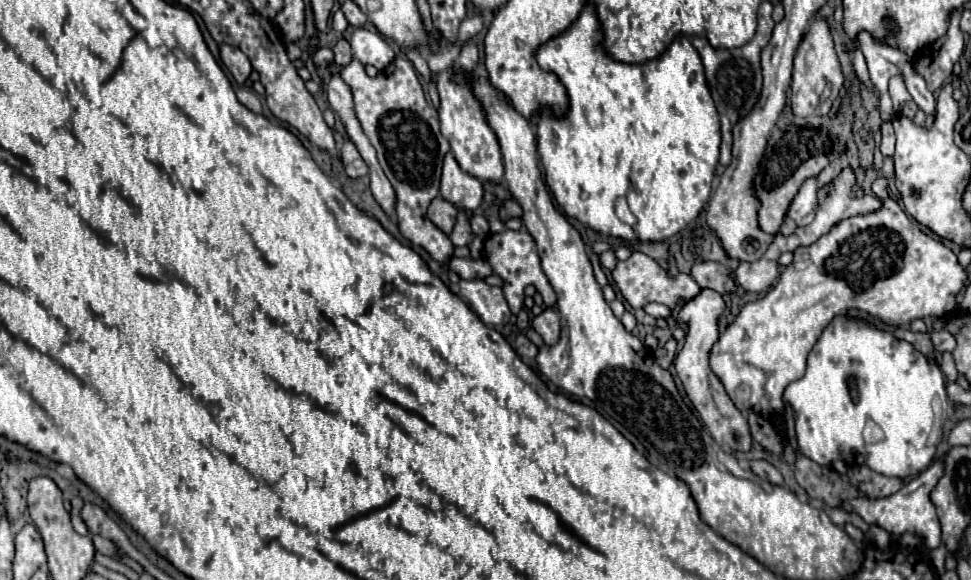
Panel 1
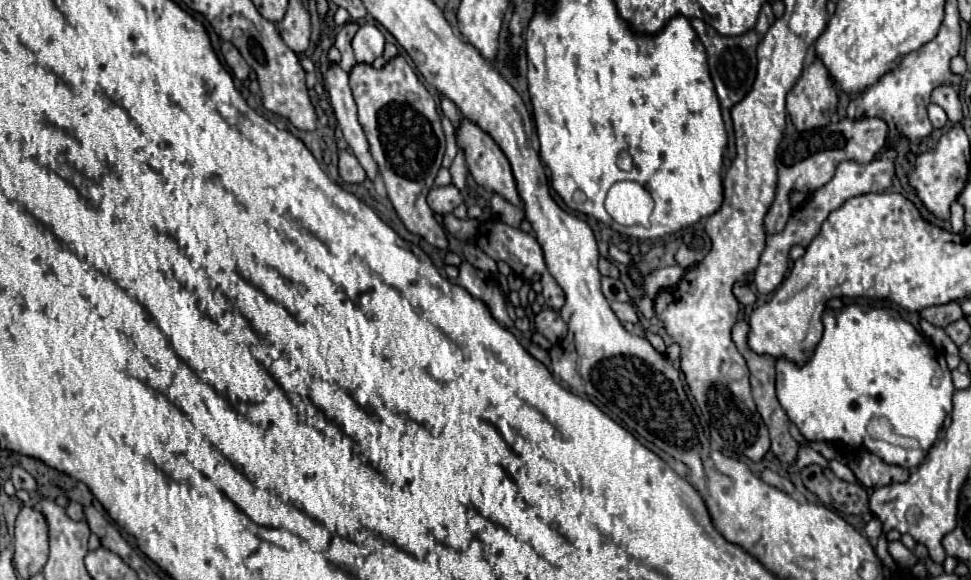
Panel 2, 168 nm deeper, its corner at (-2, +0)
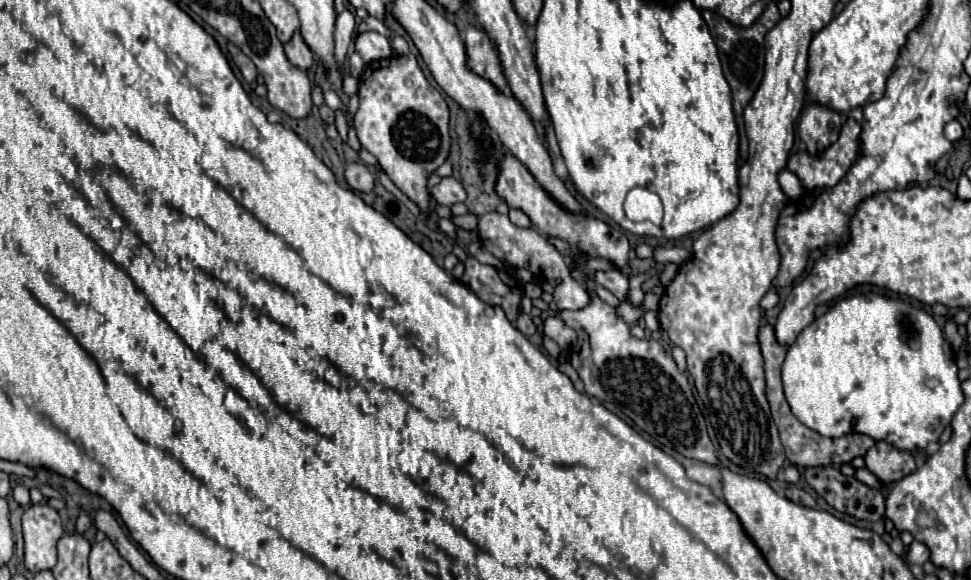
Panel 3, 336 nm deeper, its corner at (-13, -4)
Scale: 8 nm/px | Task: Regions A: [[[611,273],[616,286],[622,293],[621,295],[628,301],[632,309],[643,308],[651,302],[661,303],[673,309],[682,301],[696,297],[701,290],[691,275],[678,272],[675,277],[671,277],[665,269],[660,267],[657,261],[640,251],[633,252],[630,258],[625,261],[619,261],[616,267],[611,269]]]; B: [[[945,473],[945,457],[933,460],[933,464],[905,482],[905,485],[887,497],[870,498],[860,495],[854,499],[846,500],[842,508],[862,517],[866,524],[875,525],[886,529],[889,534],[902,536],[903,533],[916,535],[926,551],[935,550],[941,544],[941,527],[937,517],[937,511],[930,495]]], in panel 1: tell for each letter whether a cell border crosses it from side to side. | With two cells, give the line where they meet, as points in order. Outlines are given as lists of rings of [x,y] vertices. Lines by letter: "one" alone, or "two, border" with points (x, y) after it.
A: one
B: one

